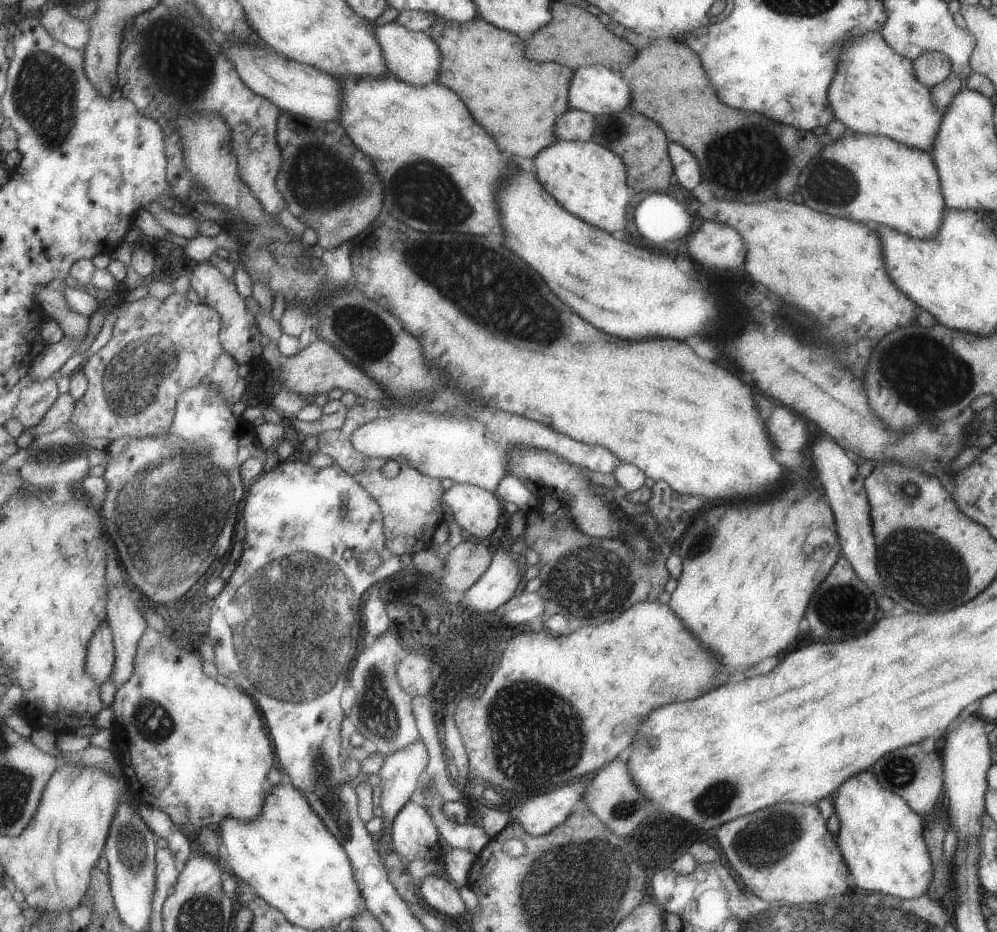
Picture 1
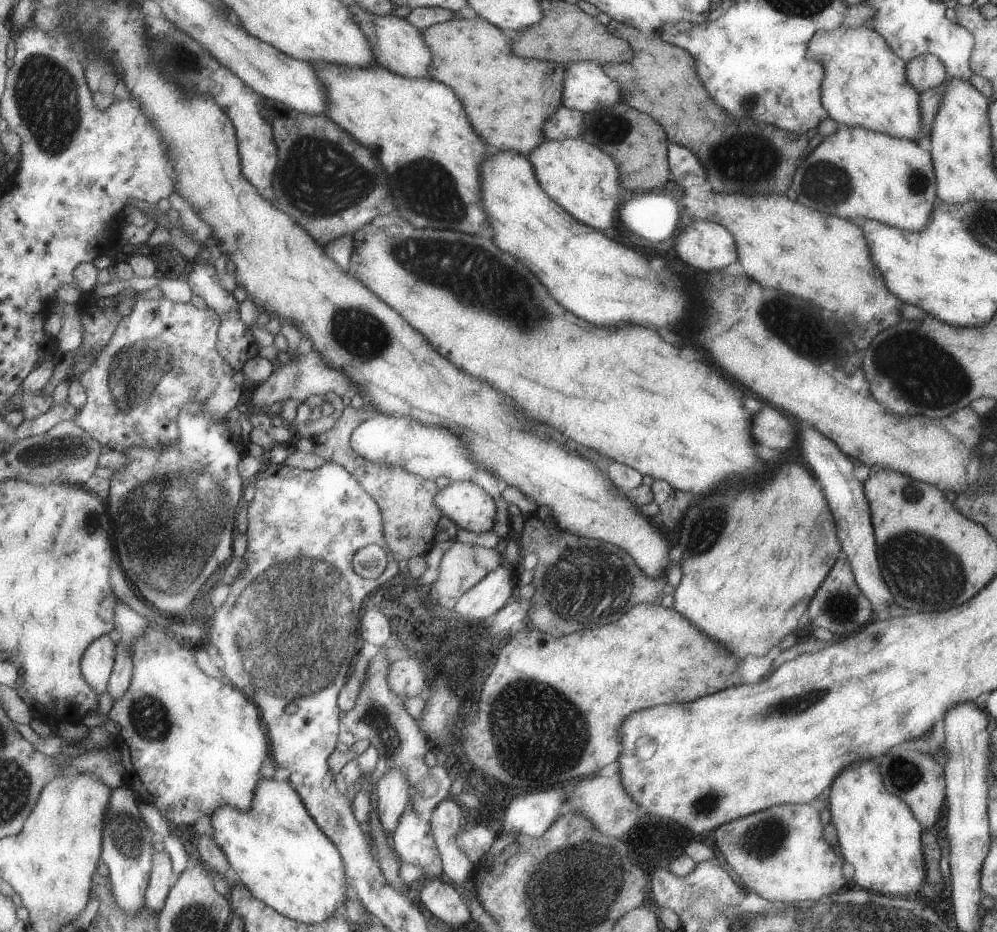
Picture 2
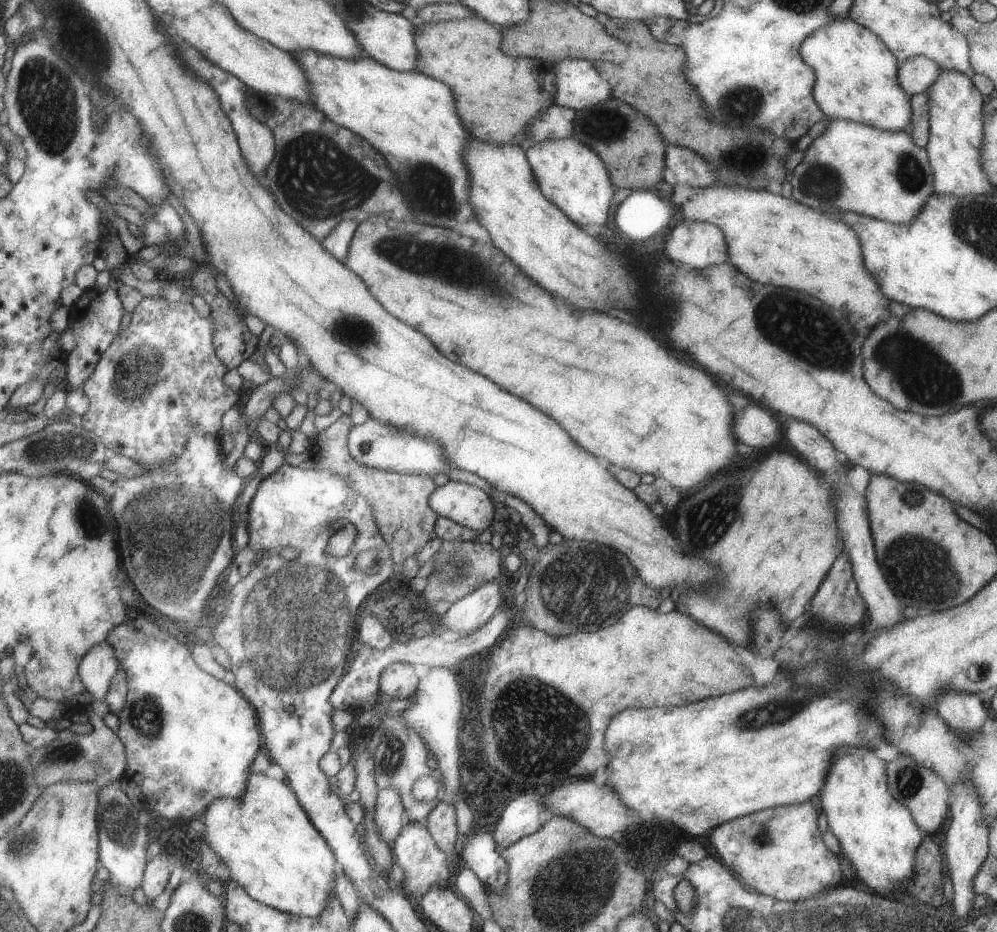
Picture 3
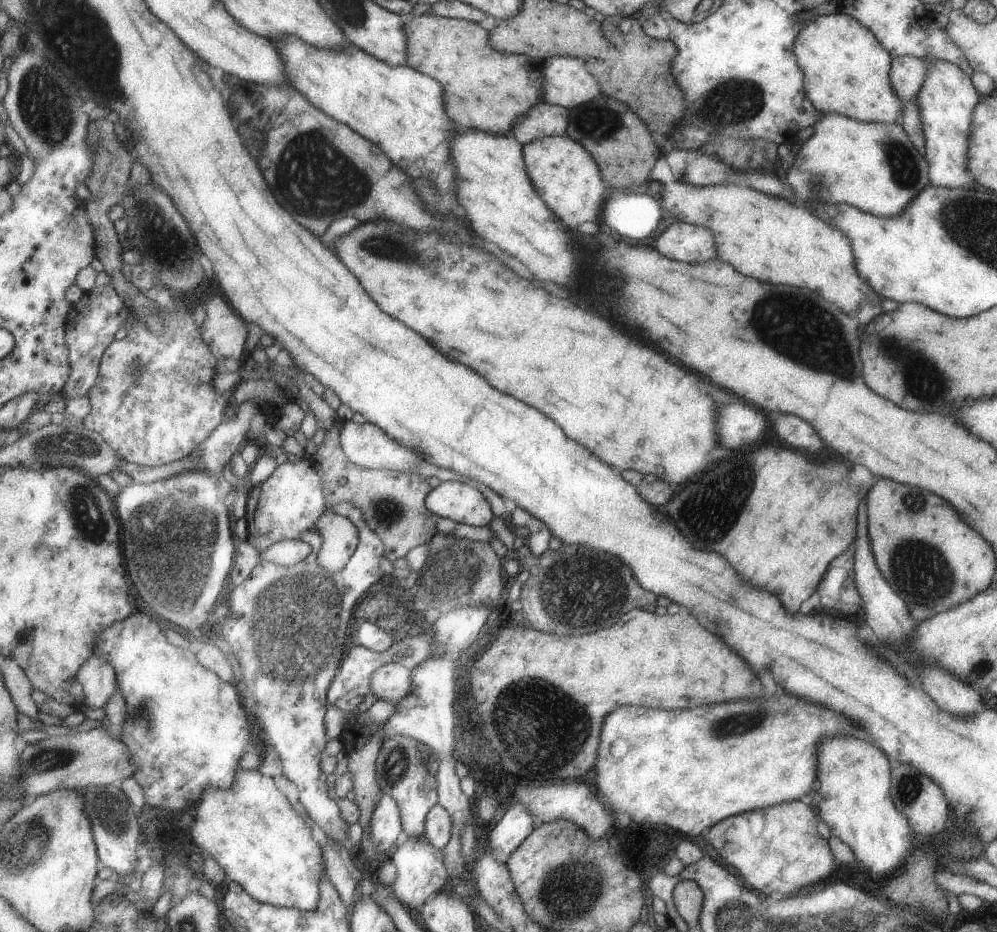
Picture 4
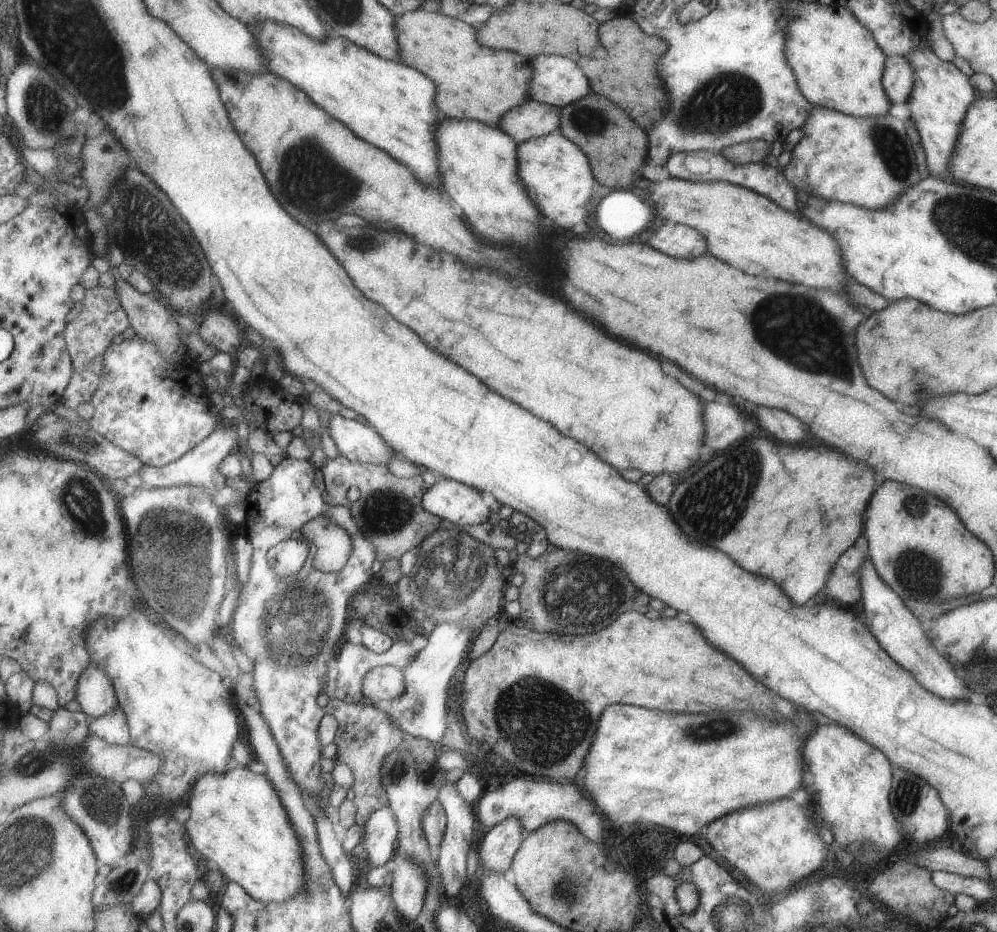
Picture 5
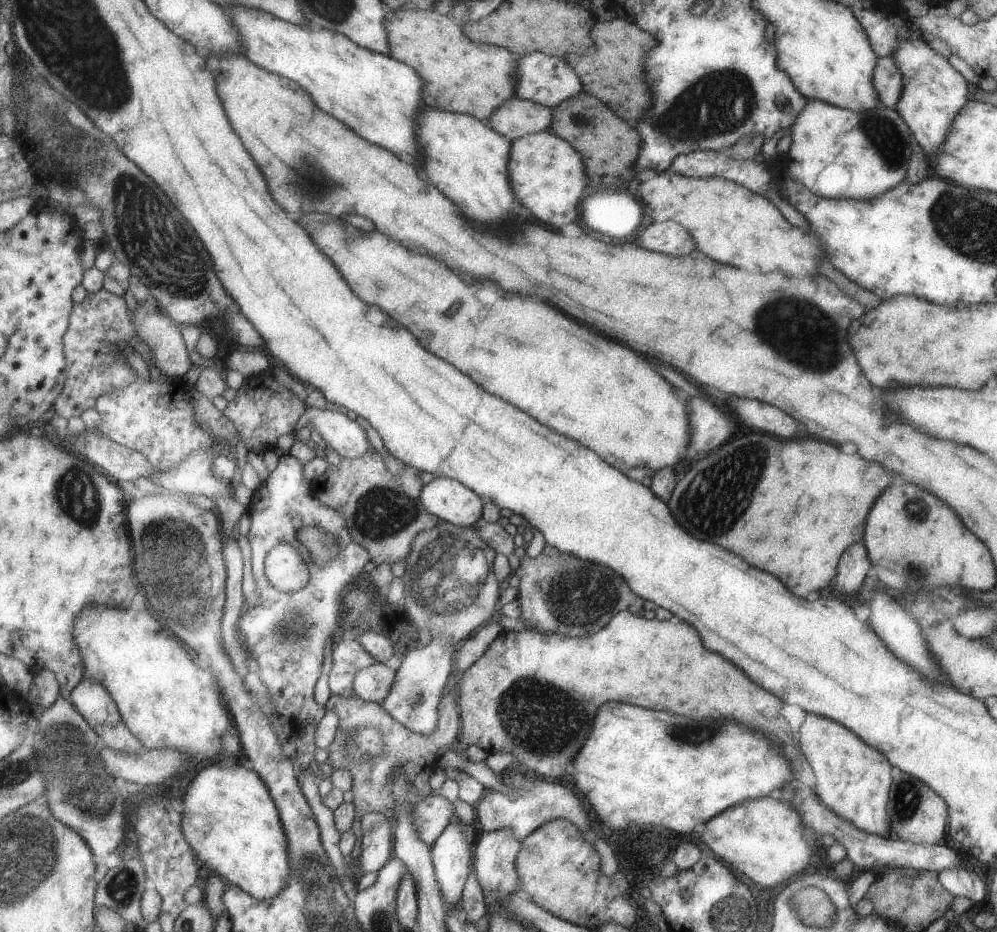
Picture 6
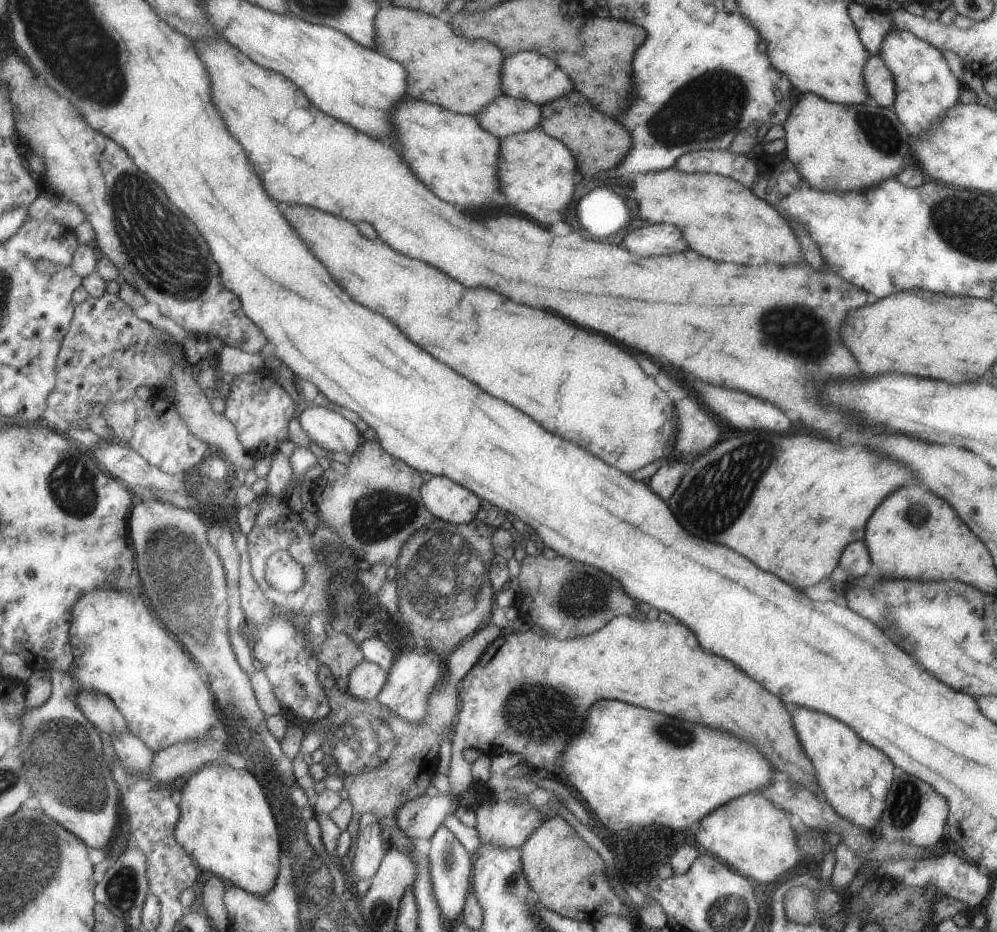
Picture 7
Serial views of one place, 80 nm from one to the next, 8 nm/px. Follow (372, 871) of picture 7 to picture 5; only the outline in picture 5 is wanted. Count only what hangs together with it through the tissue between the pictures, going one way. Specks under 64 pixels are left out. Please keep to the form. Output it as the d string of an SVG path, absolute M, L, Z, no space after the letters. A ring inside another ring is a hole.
M391 807L378 808L364 826L364 848L370 868L393 864L399 848L400 826Z

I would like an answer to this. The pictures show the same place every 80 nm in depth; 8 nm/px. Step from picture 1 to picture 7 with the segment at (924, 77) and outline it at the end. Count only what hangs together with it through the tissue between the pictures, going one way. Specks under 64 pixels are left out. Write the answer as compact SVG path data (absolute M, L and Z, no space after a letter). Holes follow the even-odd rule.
M867 53L862 77L869 98L883 108L891 107L895 96L895 85L891 73L877 55Z

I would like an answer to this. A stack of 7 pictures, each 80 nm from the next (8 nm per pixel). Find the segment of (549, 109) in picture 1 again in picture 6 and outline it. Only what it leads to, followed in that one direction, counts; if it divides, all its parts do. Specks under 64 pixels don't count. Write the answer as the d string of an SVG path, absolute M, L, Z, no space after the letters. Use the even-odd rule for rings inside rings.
M387 8L390 55L412 66L426 83L425 102L447 112L469 114L486 123L495 110L515 98L519 88L519 57L511 50L474 42L450 14Z

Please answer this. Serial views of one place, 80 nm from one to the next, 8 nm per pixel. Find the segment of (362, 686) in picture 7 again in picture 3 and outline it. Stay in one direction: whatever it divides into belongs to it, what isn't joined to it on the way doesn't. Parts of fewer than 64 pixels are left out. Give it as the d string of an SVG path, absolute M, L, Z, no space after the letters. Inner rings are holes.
M393 663L381 673L379 693L387 699L409 699L419 690L419 681L412 664Z

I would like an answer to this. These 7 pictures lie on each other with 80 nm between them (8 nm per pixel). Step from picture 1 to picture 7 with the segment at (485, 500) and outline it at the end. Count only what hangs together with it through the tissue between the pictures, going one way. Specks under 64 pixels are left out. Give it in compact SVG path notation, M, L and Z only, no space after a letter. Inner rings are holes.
M441 476L424 484L422 498L435 518L454 524L476 521L482 506L482 500L471 490Z

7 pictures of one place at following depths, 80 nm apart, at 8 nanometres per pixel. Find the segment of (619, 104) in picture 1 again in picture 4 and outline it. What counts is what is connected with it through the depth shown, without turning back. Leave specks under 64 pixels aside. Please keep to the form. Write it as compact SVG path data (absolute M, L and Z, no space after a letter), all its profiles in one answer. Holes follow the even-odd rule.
M556 56L543 62L547 78L543 101L572 109L601 95L601 86L588 61Z

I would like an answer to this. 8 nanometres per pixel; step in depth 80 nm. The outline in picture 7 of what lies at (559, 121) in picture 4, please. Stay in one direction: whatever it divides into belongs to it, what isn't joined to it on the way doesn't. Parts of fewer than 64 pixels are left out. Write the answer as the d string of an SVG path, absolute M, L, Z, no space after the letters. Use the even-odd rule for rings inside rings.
M498 96L477 116L479 124L500 139L540 126L541 107L530 100Z

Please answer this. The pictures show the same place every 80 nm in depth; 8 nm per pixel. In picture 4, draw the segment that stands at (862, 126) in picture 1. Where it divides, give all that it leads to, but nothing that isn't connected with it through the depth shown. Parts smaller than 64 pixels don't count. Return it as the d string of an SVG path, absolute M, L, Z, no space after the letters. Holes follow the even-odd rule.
M841 11L832 14L811 17L798 30L791 52L795 57L796 65L802 71L804 78L804 93L809 102L820 113L840 114L858 121L874 123L892 123L897 118L899 107L903 105L894 90L890 87L888 70L890 54L880 42L860 22Z

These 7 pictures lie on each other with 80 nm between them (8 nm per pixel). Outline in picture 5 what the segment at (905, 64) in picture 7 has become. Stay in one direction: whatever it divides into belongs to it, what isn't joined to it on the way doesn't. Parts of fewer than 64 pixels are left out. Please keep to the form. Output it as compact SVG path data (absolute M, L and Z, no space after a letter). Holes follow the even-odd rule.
M923 47L910 50L905 56L913 73L911 92L906 103L909 110L908 119L916 128L926 158L929 175L949 179L947 161L955 146L960 122L969 103L977 96L975 88L951 61L942 61L935 54Z

